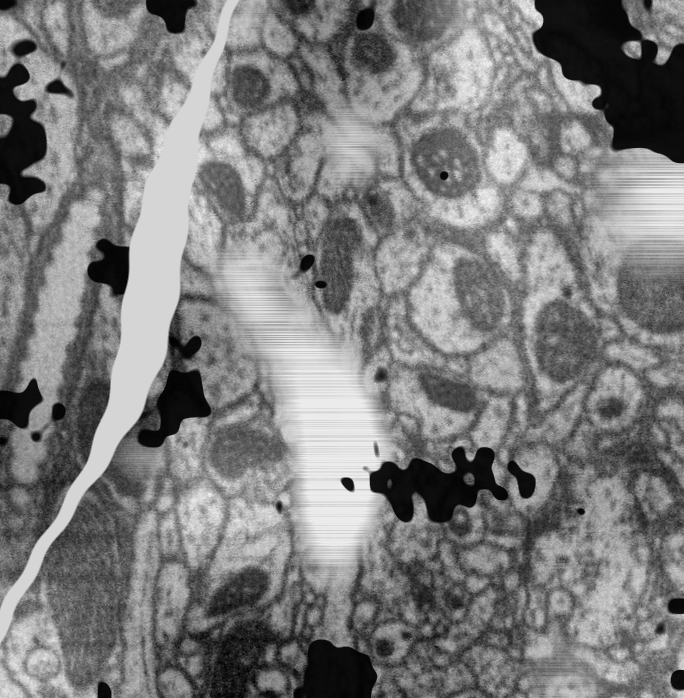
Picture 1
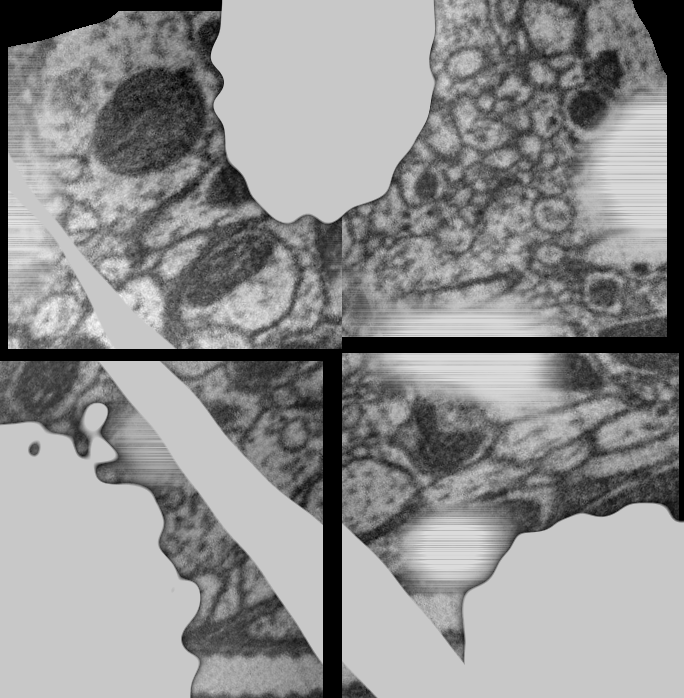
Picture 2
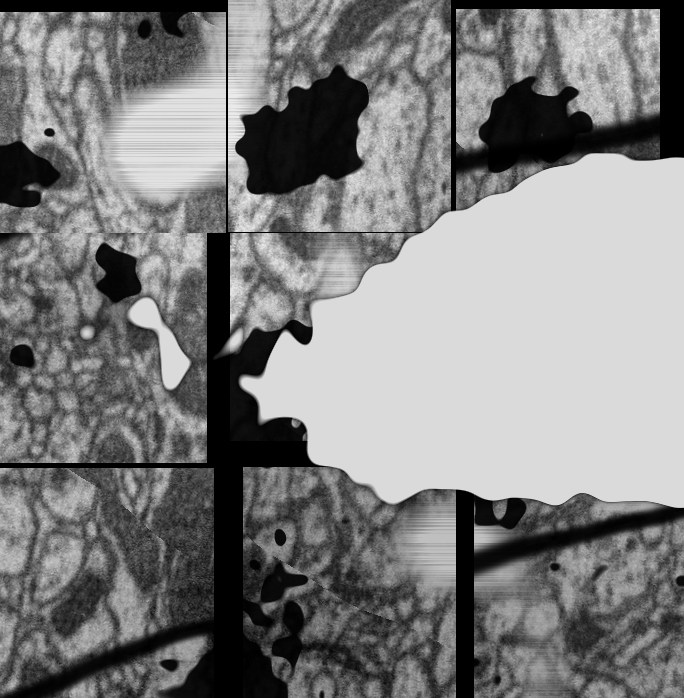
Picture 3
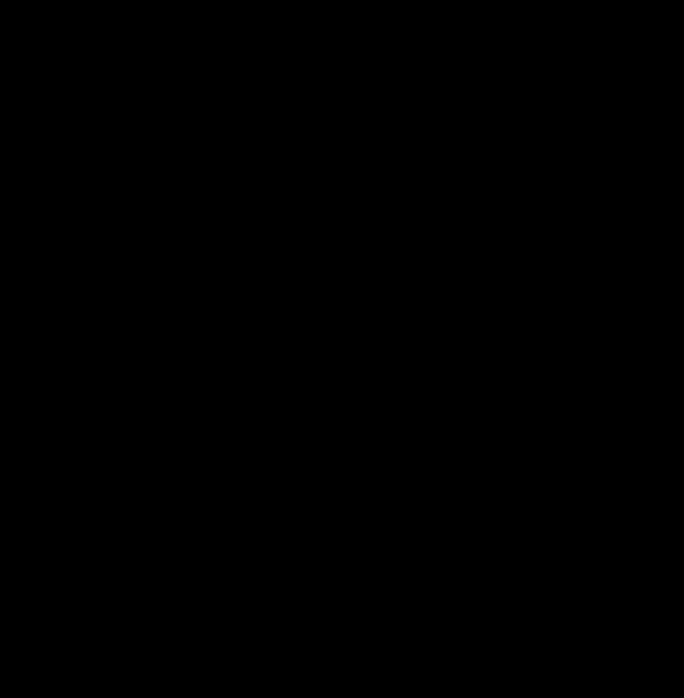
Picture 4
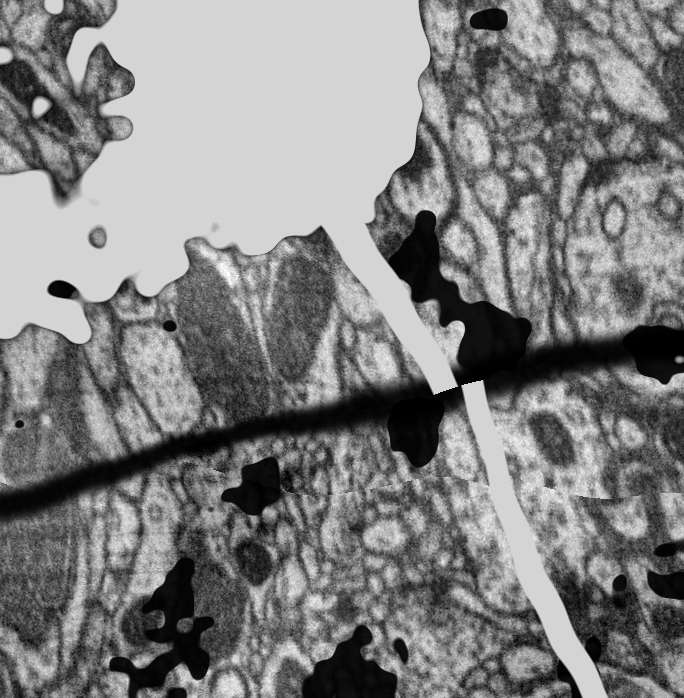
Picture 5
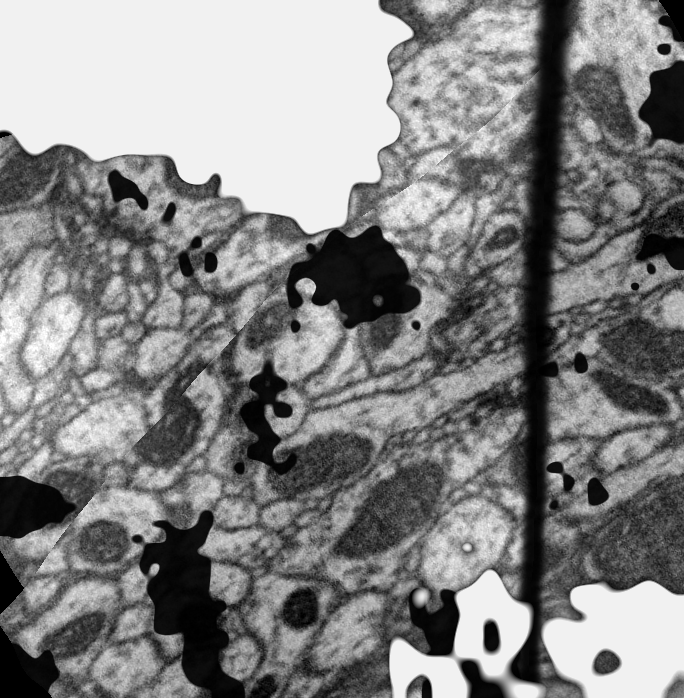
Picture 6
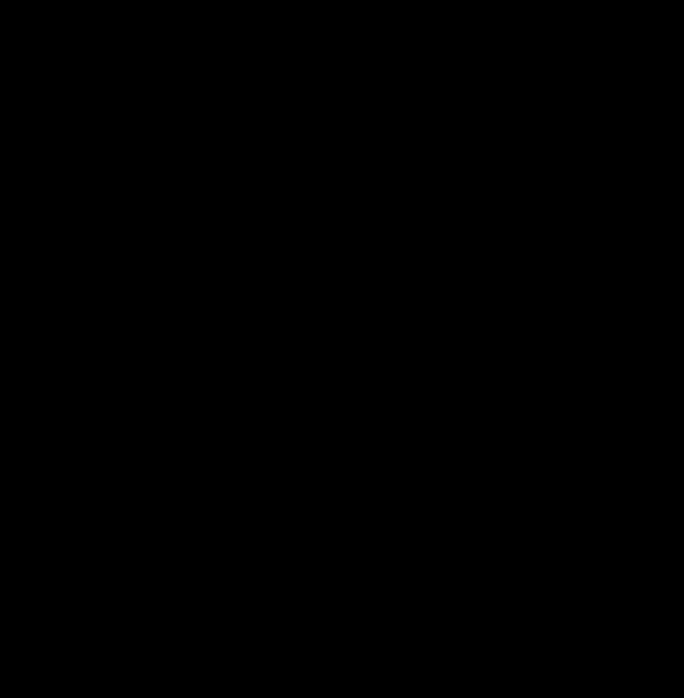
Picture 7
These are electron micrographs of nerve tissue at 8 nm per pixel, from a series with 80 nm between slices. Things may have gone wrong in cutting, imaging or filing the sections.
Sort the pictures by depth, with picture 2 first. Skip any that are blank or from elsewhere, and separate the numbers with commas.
2, 1, 6, 5, 3

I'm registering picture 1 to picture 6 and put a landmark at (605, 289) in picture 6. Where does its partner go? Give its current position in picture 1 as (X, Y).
(323, 634)

